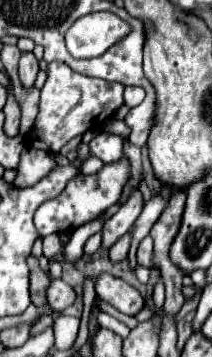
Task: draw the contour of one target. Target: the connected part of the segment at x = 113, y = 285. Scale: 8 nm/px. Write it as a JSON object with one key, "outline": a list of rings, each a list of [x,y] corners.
{"outline":[[[109,273],[97,277],[95,293],[99,299],[111,303],[117,311],[125,315],[137,315],[143,307],[143,295],[131,285],[127,285],[123,279],[111,277]]]}

